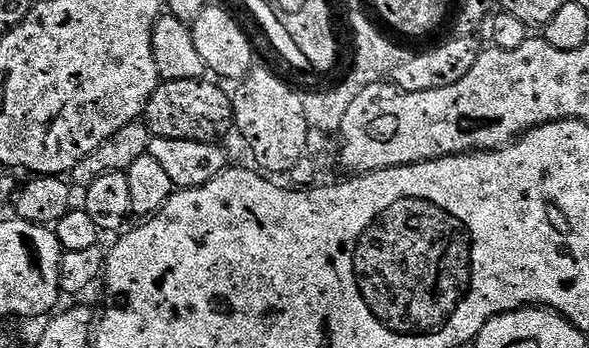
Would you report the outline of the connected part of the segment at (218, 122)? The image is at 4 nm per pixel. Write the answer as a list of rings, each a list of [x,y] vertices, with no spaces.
[[[208,78],[163,81],[146,102],[142,123],[151,137],[211,142],[233,127],[233,99]]]

